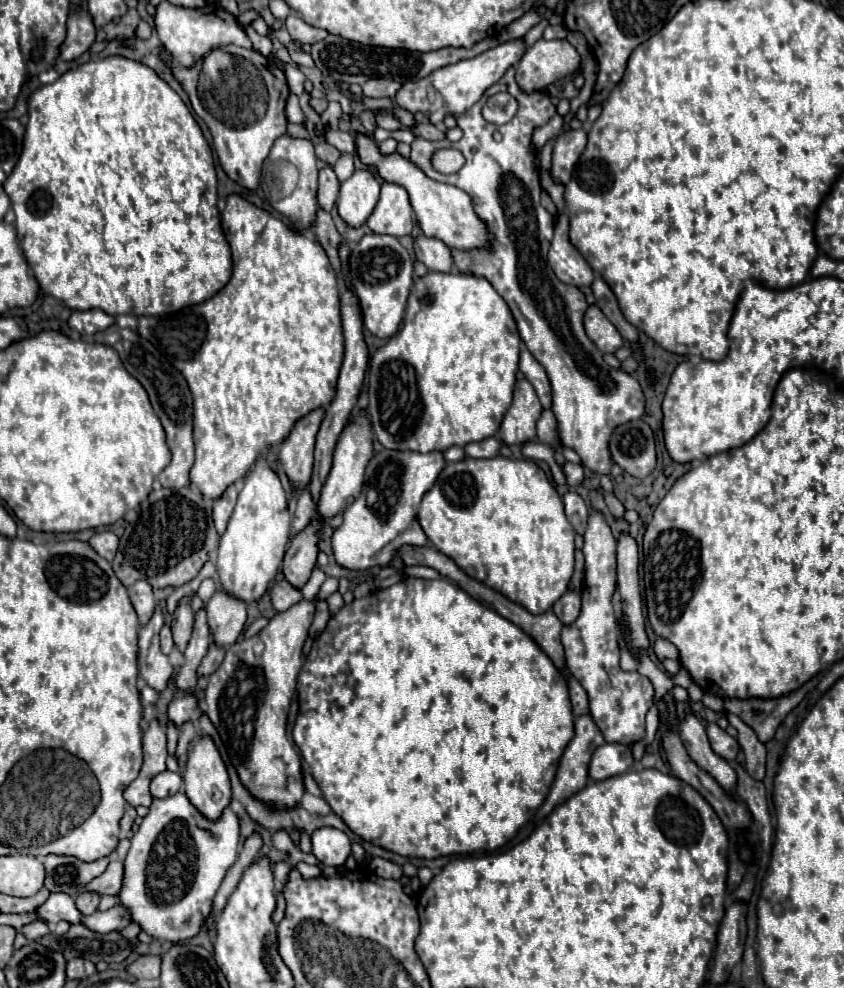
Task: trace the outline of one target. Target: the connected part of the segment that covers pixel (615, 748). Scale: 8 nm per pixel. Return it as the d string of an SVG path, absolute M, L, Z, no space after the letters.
M603 744L593 752L589 764L589 776L593 780L607 780L615 774L631 770L635 764L631 746L625 744Z

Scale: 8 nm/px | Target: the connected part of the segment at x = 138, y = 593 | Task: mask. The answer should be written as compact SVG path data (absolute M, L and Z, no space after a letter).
M137 580L135 584L129 586L129 598L135 606L135 612L139 616L141 624L147 624L147 620L151 618L151 612L155 612L155 596L151 592L151 584L147 584L145 580Z

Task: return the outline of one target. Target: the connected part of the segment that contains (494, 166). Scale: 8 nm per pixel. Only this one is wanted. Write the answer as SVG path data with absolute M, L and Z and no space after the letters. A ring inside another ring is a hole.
M509 68L505 72L505 76L493 84L483 96L481 100L487 100L489 96L497 94L497 92L509 92L519 100L519 112L515 114L515 118L503 126L491 124L487 120L483 120L481 116L481 108L483 102L473 104L467 112L463 112L457 118L459 128L463 130L463 138L459 142L449 142L445 140L425 140L421 136L415 136L413 144L411 144L411 162L423 170L429 178L437 180L437 182L445 182L451 186L457 186L461 190L465 190L475 206L475 212L487 222L487 226L491 228L495 240L493 240L493 252L489 252L487 248L481 248L479 252L459 252L453 250L453 260L457 270L461 272L471 272L475 276L483 276L491 282L491 286L503 296L503 300L507 302L507 306L511 308L521 340L525 344L525 348L533 354L533 358L545 368L551 386L553 386L553 414L557 418L559 424L559 434L563 436L563 446L573 448L581 460L583 466L587 466L591 472L595 474L609 474L613 460L611 460L611 452L609 452L609 438L611 432L625 422L631 420L639 420L645 412L645 398L643 398L643 390L639 386L639 382L629 376L623 370L613 370L605 360L603 360L603 352L599 352L599 348L595 348L595 344L589 340L589 336L585 334L583 328L583 316L587 310L587 302L585 296L581 294L581 290L577 286L569 286L563 284L551 270L549 262L547 262L547 250L553 238L553 216L541 206L539 194L541 194L540 171L533 164L533 144L531 144L531 136L533 136L533 128L543 126L553 114L555 114L555 106L549 98L547 92L523 92L517 82L515 82L515 68ZM439 148L457 148L463 156L465 156L465 164L459 172L455 174L439 174L431 168L431 154Z

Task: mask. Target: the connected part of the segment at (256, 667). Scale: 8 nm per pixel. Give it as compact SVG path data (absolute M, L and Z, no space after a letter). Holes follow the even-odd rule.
M303 598L289 610L277 612L253 638L237 640L227 648L223 664L211 674L205 690L207 714L225 742L243 786L257 800L275 808L295 808L303 796L301 756L289 742L285 724L313 614L315 602ZM257 644L263 644L261 656L255 654Z

